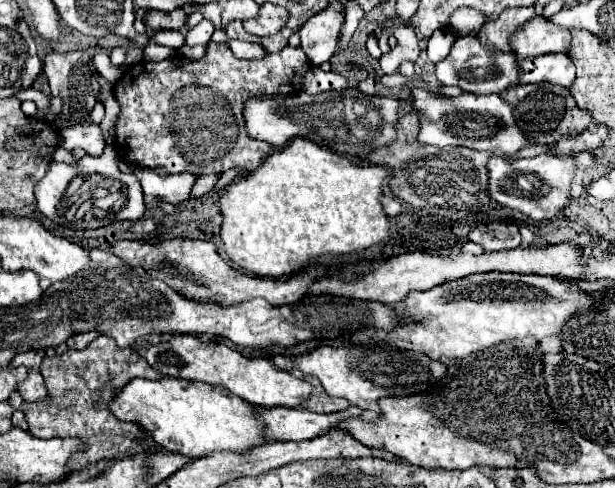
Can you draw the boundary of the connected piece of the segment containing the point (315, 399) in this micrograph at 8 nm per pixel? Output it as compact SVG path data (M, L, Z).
M308 377L308 381L312 381L314 391L312 391L308 403L304 403L306 409L318 411L318 413L334 413L334 411L344 411L344 409L350 407L350 403L348 403L346 399L334 399L334 397L328 397L326 391L322 389L320 381L316 381L314 377L312 377L312 379Z

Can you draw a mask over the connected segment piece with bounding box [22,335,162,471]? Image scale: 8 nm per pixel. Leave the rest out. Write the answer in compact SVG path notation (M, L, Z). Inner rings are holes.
M100 335L82 351L68 349L62 355L46 357L42 361L40 373L46 381L46 387L52 399L48 403L22 405L26 413L26 421L28 421L28 433L40 439L52 439L52 437L80 439L86 447L82 451L76 451L70 457L70 461L66 463L68 471L82 471L88 465L94 465L98 461L118 457L118 453L126 457L136 457L140 453L156 453L160 449L146 429L142 429L134 421L120 421L110 411L112 397L116 397L116 393L122 391L124 385L130 383L132 379L136 377L160 379L162 377L156 369L152 369L146 363L144 357L136 353L134 347L120 349L114 343L114 339Z

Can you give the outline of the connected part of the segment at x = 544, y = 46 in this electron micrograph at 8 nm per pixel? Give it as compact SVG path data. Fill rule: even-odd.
M532 17L510 39L510 45L518 57L534 59L546 53L566 53L566 49L570 49L570 37L570 29L556 25L546 17Z

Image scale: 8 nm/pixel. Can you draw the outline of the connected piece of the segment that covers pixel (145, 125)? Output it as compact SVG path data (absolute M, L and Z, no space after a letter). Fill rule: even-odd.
M210 43L210 47L206 49L206 55L200 61L188 61L194 63L194 81L184 85L184 77L182 73L174 73L172 63L170 61L162 61L162 63L148 63L148 61L138 61L130 67L126 67L122 79L114 85L114 97L120 105L120 115L118 115L118 123L116 123L116 139L114 139L114 147L120 155L120 159L124 159L126 163L134 165L134 167L166 167L170 173L192 173L192 175L222 175L228 169L240 169L242 175L252 173L254 169L258 169L262 165L262 161L268 157L270 153L270 143L266 141L254 141L248 133L246 133L246 121L242 121L242 105L246 101L246 97L272 97L278 93L298 93L302 91L302 77L308 71L308 57L304 55L304 51L300 47L282 47L278 53L270 53L264 59L238 59L234 57L234 53L230 51L230 47L226 43Z

